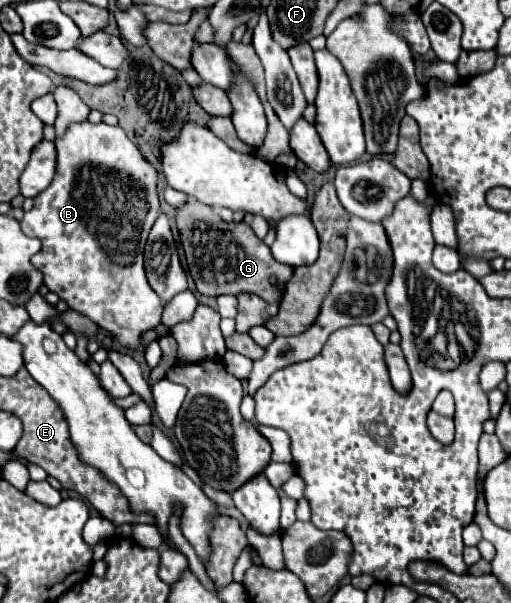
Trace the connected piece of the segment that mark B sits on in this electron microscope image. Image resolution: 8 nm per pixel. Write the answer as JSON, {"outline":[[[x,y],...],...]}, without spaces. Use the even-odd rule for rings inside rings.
{"outline":[[[89,121],[71,125],[65,137],[55,139],[55,147],[55,177],[51,185],[35,197],[33,209],[27,211],[21,221],[23,233],[27,237],[37,237],[43,243],[31,263],[43,273],[43,283],[49,291],[55,291],[61,299],[65,299],[71,309],[87,315],[107,333],[113,333],[125,347],[137,347],[143,331],[161,323],[163,313],[163,303],[149,285],[143,263],[147,235],[161,213],[157,171],[119,125],[113,127]]]}

